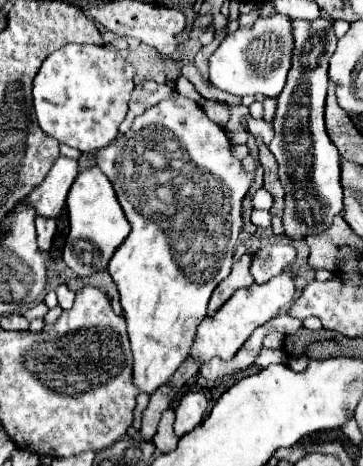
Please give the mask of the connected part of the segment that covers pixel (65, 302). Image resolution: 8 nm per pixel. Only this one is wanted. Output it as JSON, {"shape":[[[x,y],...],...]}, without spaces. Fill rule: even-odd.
{"shape":[[[60,285],[60,287],[56,289],[56,295],[58,295],[58,305],[60,305],[64,311],[68,311],[68,309],[72,307],[72,303],[74,303],[74,293],[72,293],[66,285]]]}

